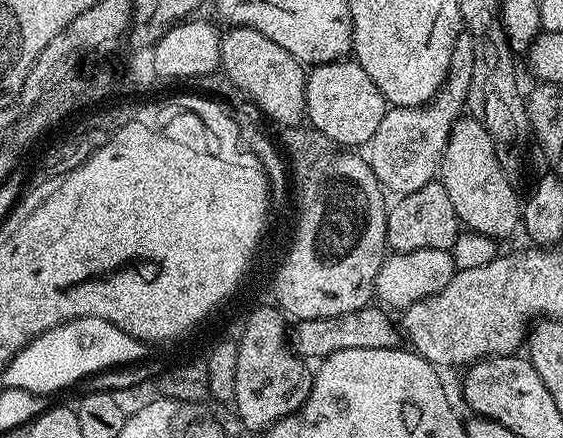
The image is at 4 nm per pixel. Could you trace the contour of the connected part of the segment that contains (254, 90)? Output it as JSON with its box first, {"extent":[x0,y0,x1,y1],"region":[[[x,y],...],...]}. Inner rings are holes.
{"extent":[221,27,306,127],"region":[[[230,27],[221,37],[221,66],[226,79],[237,87],[266,115],[281,127],[298,126],[306,118],[306,68],[287,49],[279,49],[275,41],[263,37],[250,27]]]}

